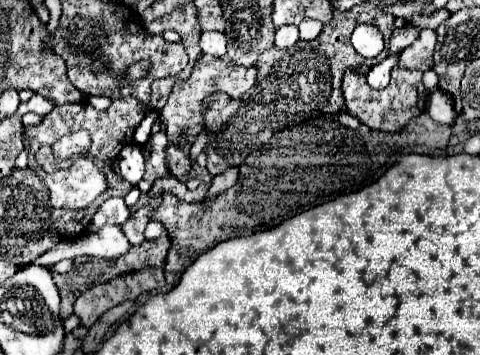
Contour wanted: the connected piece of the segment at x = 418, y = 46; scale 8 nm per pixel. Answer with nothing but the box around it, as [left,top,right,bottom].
[398,30,436,72]

